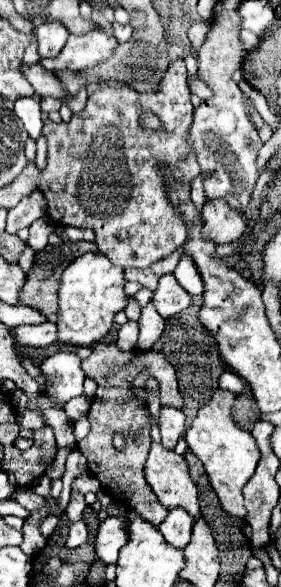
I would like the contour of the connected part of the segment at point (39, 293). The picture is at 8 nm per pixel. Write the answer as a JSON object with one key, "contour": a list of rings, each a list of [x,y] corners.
{"contour":[[[63,242],[59,246],[47,246],[45,250],[37,252],[33,270],[27,276],[25,286],[21,290],[21,304],[31,306],[31,308],[43,312],[49,322],[57,322],[57,288],[59,288],[61,274],[73,262],[73,254],[75,254],[75,258],[79,258],[81,254],[85,254],[89,250],[97,252],[97,246],[93,242]]]}

